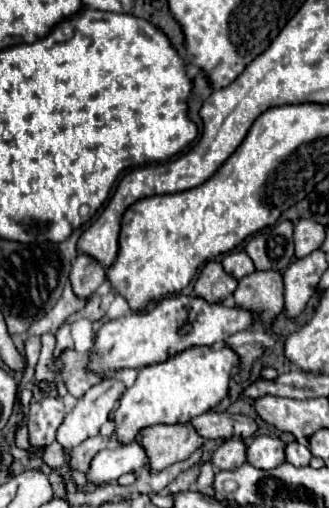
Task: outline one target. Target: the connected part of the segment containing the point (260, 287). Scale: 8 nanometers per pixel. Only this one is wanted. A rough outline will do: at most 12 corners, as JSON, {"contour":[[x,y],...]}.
{"contour":[[255,270],[239,280],[235,306],[255,320],[273,320],[283,310],[283,278]]}

